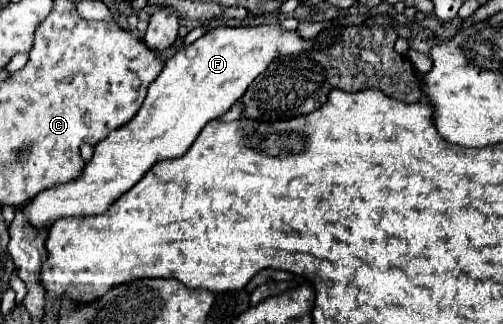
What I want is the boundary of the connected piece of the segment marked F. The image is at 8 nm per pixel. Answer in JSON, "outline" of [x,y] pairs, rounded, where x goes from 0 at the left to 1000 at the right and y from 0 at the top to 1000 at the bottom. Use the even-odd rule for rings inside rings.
{"outline":[[[529,74],[529,80],[489,80],[489,86],[425,86],[410,99],[390,130],[362,142],[338,185],[330,185],[318,235],[298,259],[290,309],[274,352],[250,377],[247,389],[223,401],[207,438],[199,432],[195,451],[187,451],[187,481],[167,506],[163,537],[151,556],[99,574],[68,605],[52,636],[44,636],[44,660],[52,660],[56,685],[72,698],[76,710],[83,698],[99,698],[103,685],[131,673],[131,667],[183,667],[183,660],[207,660],[250,586],[258,586],[310,500],[330,488],[354,488],[362,481],[398,401],[417,377],[437,364],[461,321],[477,309],[477,296],[489,284],[497,253],[529,216],[529,204],[561,167],[592,167],[600,154],[616,154],[624,142],[636,142],[640,130],[632,117],[604,130],[588,99],[561,99],[553,74]]]}

